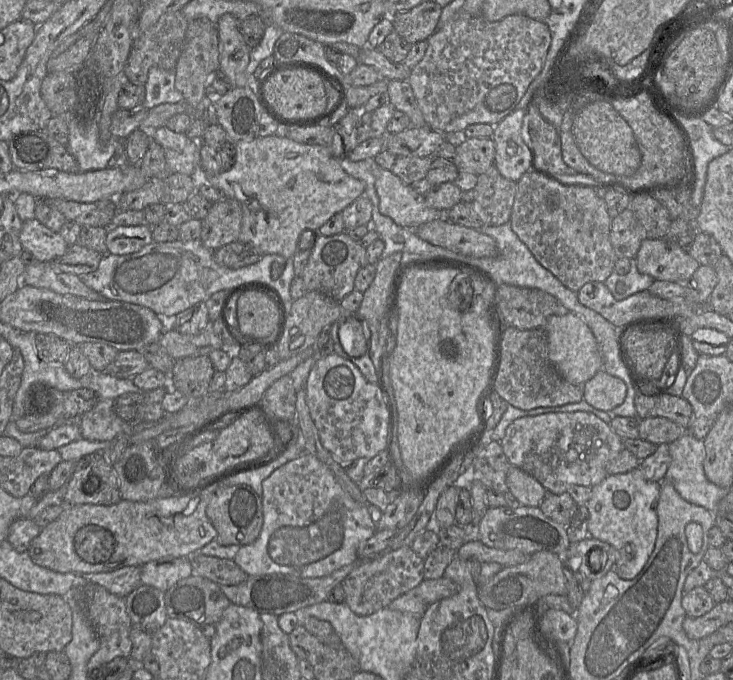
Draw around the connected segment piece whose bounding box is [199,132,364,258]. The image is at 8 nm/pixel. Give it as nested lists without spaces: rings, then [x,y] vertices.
[[[283,132],[266,137],[255,137],[253,140],[240,140],[234,144],[236,159],[231,169],[222,171],[217,175],[205,175],[201,173],[201,157],[200,157],[200,177],[199,182],[207,182],[218,188],[224,198],[230,198],[237,201],[242,210],[242,226],[238,237],[238,242],[252,245],[261,255],[277,254],[285,258],[293,258],[298,250],[298,241],[301,234],[305,230],[318,232],[318,230],[335,214],[341,213],[346,207],[352,204],[358,197],[364,194],[364,183],[349,174],[347,174],[340,165],[338,159],[334,158],[326,146],[303,144],[291,140]]]

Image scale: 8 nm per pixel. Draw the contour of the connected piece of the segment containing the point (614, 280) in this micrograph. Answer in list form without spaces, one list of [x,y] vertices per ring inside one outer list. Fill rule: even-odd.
[[[636,258],[630,259],[630,264],[629,273],[620,275],[613,271],[604,282],[617,300],[624,300],[635,293],[648,290],[655,281],[653,277],[638,271]]]

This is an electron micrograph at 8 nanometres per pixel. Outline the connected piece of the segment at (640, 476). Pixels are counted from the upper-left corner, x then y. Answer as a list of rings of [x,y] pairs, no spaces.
[[[640,467],[627,473],[608,475],[602,482],[592,487],[591,497],[586,503],[589,512],[589,536],[609,543],[618,551],[616,572],[624,580],[634,579],[654,550],[658,533],[657,505],[660,489],[661,483],[647,480]]]

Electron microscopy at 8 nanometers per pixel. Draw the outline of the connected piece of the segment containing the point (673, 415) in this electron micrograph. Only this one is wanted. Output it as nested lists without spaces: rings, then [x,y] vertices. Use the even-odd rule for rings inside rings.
[[[635,390],[635,408],[640,419],[664,417],[688,428],[693,408],[682,396],[665,394],[651,397]]]

